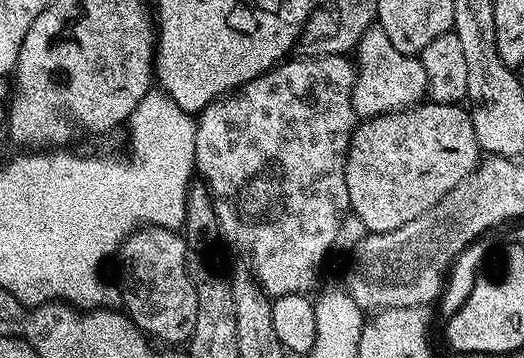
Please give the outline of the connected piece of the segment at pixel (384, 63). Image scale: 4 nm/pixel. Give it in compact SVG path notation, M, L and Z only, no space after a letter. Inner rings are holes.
M380 27L369 29L367 35L363 35L355 50L355 64L357 82L353 88L353 106L358 118L368 119L398 113L426 100L429 84L420 56L403 55L403 51L392 45L391 39L387 39Z

